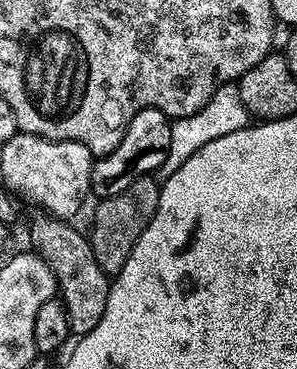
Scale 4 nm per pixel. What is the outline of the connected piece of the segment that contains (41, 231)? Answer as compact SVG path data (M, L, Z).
M69 223L51 224L55 225L39 225L34 229L30 248L55 270L57 293L65 303L69 327L76 338L81 338L89 335L89 331L101 323L101 315L105 315L105 303L109 299L111 281L109 275L101 271L97 255L93 255L91 242L84 234L82 237Z

